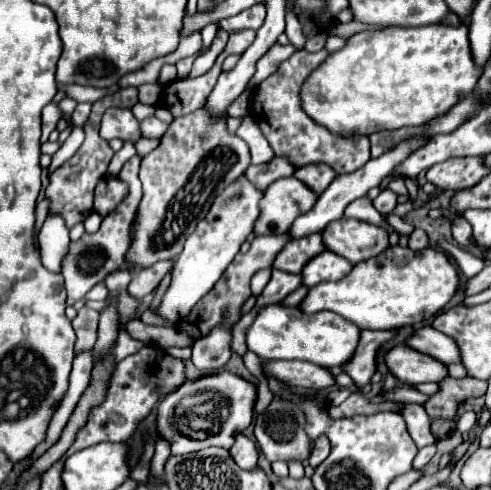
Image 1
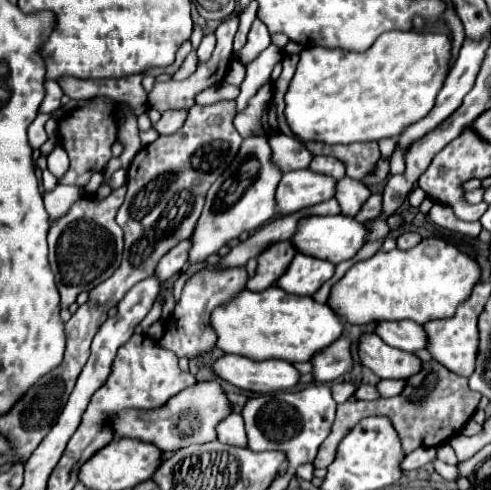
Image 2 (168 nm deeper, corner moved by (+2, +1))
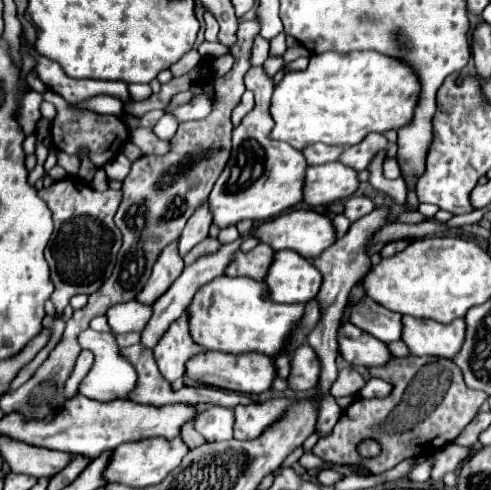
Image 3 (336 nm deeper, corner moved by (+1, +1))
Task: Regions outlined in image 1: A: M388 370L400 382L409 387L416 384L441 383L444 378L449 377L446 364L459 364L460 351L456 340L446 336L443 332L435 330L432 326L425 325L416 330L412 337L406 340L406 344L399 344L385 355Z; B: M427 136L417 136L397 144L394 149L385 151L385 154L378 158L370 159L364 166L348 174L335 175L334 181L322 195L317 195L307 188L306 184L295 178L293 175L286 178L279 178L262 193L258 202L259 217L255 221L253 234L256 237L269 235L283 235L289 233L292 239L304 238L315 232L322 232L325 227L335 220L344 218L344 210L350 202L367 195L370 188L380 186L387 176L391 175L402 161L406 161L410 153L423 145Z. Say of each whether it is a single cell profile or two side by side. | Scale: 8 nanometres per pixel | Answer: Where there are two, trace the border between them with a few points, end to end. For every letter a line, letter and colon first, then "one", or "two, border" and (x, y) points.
A: two, border (405, 344), (428, 353), (445, 364)
B: two, border (318, 195), (314, 204), (290, 225), (288, 232)

